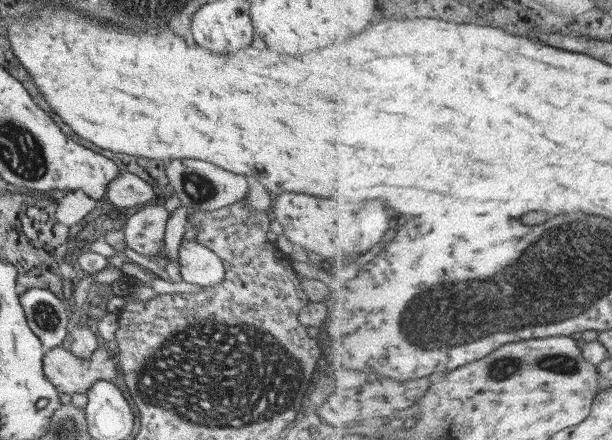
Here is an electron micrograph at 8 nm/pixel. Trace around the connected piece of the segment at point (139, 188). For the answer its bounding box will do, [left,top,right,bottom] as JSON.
[104,173,155,207]

